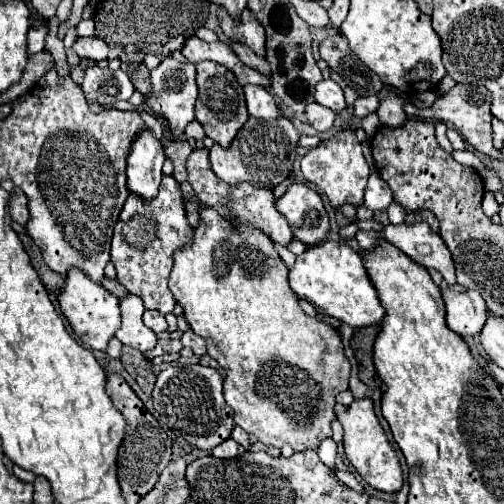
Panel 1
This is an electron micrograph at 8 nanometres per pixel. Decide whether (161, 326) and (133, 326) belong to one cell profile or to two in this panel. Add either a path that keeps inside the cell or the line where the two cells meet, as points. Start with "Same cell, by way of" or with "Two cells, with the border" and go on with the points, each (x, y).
Two cells, with the border (145, 310), (144, 314), (142, 314), (142, 320), (144, 321), (144, 324), (148, 328), (150, 328), (150, 330), (153, 330), (157, 334)

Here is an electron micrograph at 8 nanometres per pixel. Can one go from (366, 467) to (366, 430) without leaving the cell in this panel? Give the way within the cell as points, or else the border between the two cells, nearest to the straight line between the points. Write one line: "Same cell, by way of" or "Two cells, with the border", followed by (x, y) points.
Same cell, by way of (364, 467)

